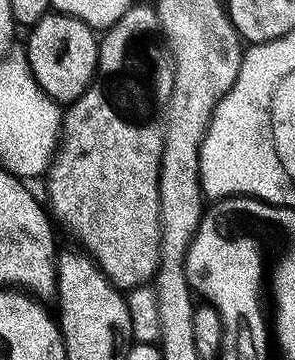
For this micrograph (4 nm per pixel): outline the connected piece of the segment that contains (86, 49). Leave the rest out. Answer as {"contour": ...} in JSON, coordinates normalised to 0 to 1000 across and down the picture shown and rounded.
{"contour":[[[180,50],[176,61],[129,89],[119,108],[122,217],[163,272],[217,303],[278,292],[278,281],[319,258],[346,203],[356,122],[342,100],[234,53]]]}

